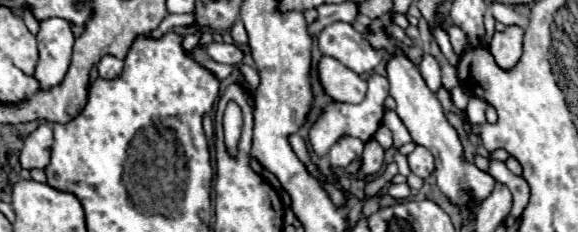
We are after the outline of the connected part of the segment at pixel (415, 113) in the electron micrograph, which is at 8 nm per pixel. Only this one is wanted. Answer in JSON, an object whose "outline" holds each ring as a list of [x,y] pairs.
{"outline":[[[385,16],[373,20],[373,24],[371,24],[371,30],[373,32],[367,34],[367,38],[369,38],[369,42],[375,48],[385,48],[385,50],[389,50],[389,54],[395,54],[387,62],[387,78],[389,78],[389,84],[391,84],[391,96],[397,100],[397,114],[403,120],[403,124],[407,126],[413,142],[416,145],[425,146],[435,156],[435,164],[437,164],[437,186],[439,186],[439,190],[459,208],[461,214],[467,216],[469,212],[473,212],[491,194],[495,186],[495,178],[491,174],[479,170],[473,162],[469,162],[465,158],[465,152],[463,152],[463,146],[459,142],[457,130],[447,122],[441,102],[429,90],[429,86],[421,78],[419,70],[411,64],[411,60],[407,60],[401,54],[401,50],[395,48],[393,40],[385,36],[383,28],[387,24],[389,24],[389,20]]]}

